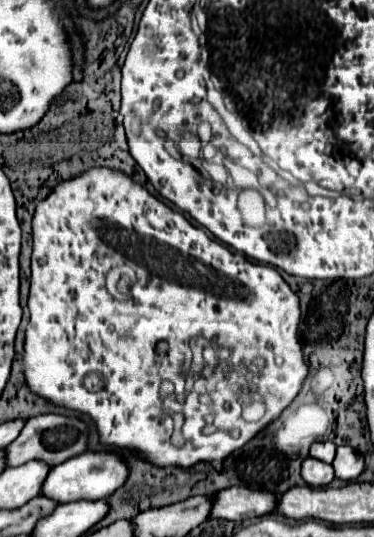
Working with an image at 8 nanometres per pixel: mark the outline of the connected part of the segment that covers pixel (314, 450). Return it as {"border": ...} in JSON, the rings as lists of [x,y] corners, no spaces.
{"border":[[[314,442],[310,446],[310,456],[316,460],[322,460],[326,464],[330,464],[334,460],[336,454],[336,446],[332,442]]]}

